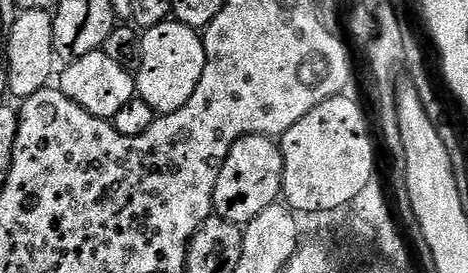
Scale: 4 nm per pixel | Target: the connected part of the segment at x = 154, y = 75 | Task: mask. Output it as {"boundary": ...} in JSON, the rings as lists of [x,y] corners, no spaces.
{"boundary":[[[168,19],[142,34],[141,67],[134,74],[137,95],[157,115],[166,115],[185,107],[201,83],[205,71],[205,47],[202,36],[180,21]]]}

